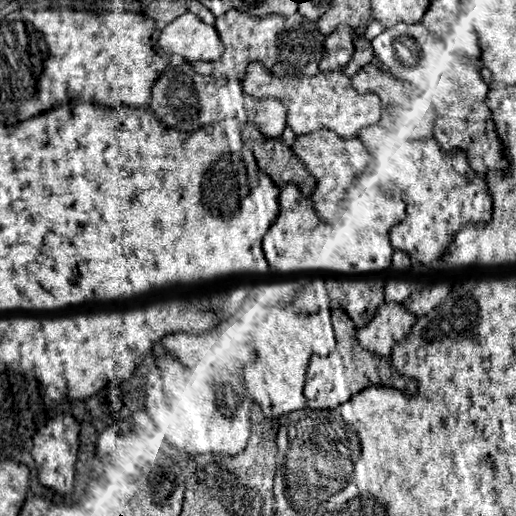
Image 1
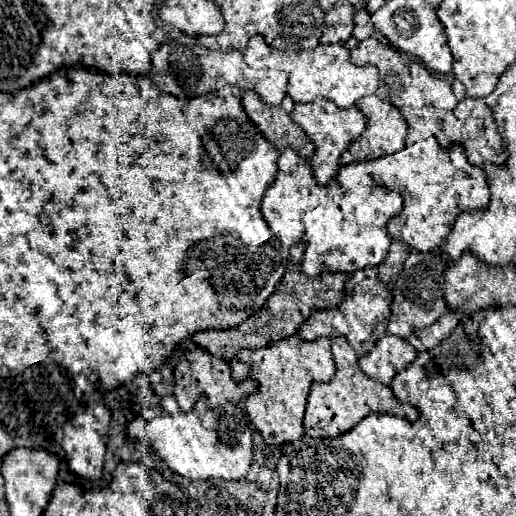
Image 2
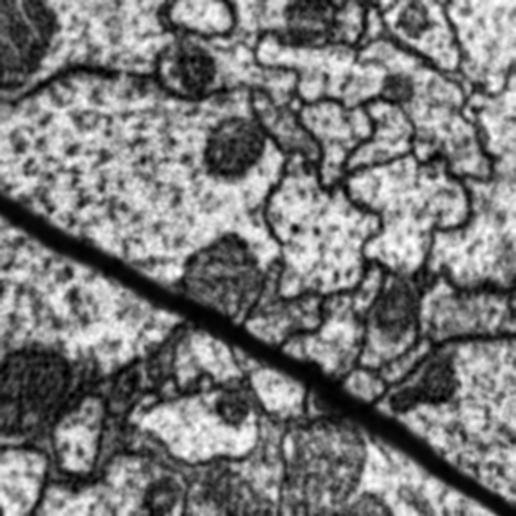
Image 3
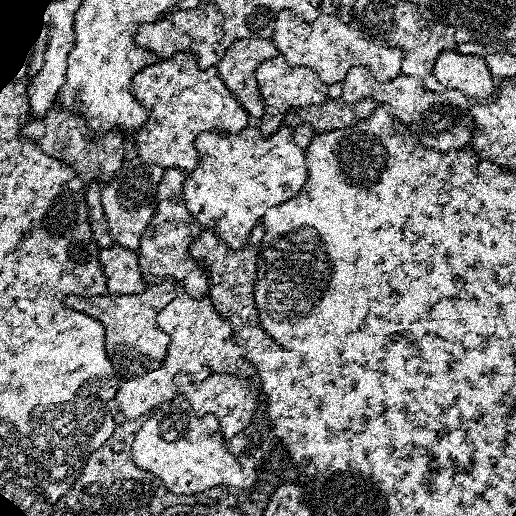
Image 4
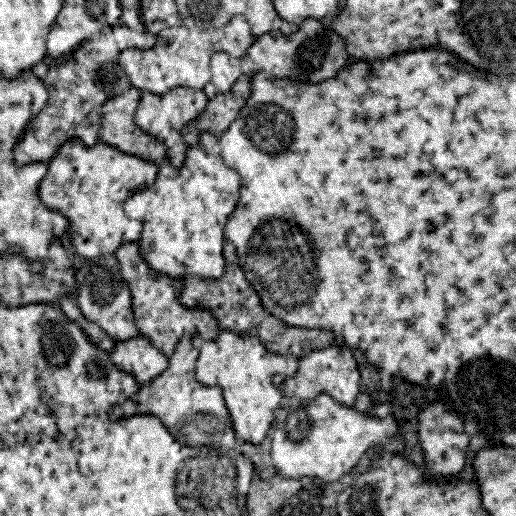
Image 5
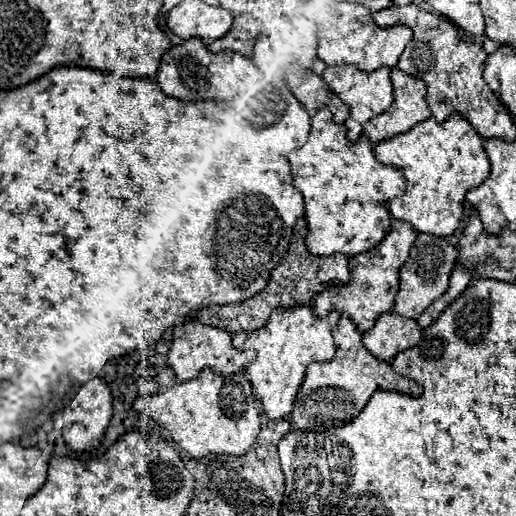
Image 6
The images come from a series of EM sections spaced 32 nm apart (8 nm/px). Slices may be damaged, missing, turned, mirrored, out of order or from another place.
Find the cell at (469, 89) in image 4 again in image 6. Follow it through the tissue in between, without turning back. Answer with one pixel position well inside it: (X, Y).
(192, 19)

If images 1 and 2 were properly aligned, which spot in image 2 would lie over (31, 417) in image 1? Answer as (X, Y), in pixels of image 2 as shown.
(62, 409)

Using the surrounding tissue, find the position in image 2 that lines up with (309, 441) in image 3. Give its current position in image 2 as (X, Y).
(304, 463)

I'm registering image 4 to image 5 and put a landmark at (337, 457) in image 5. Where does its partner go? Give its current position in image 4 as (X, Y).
(188, 471)

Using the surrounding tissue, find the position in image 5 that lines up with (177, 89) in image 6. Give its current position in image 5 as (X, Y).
(324, 68)

